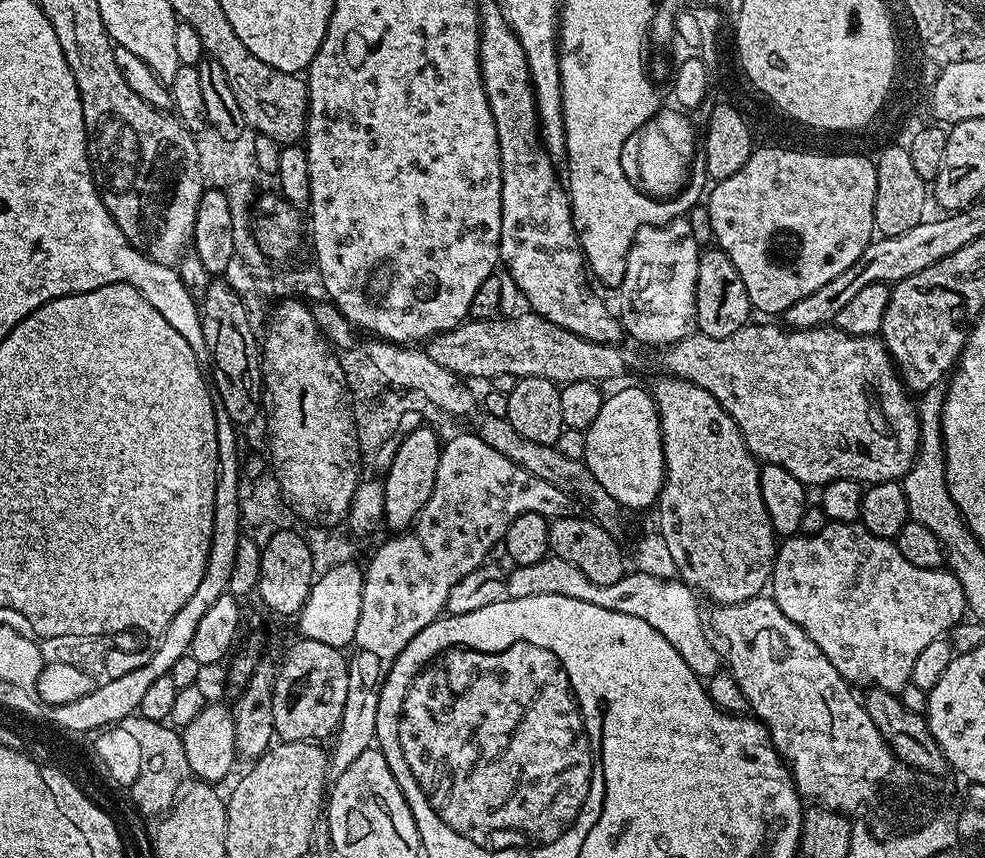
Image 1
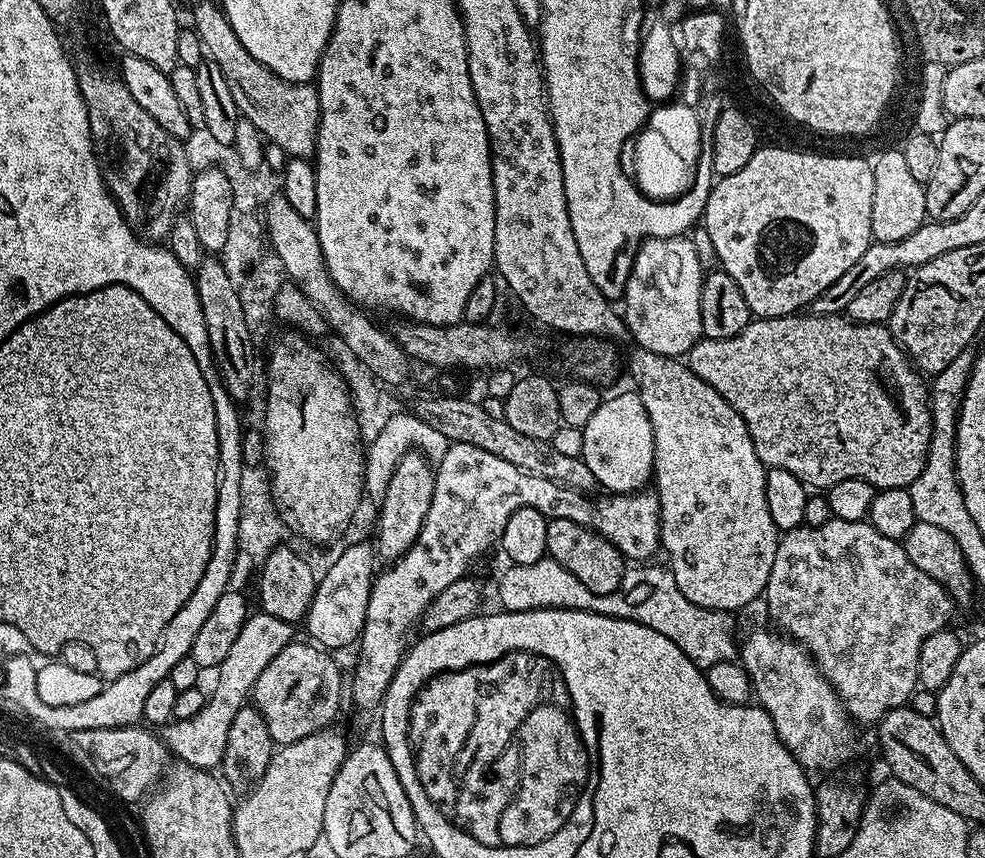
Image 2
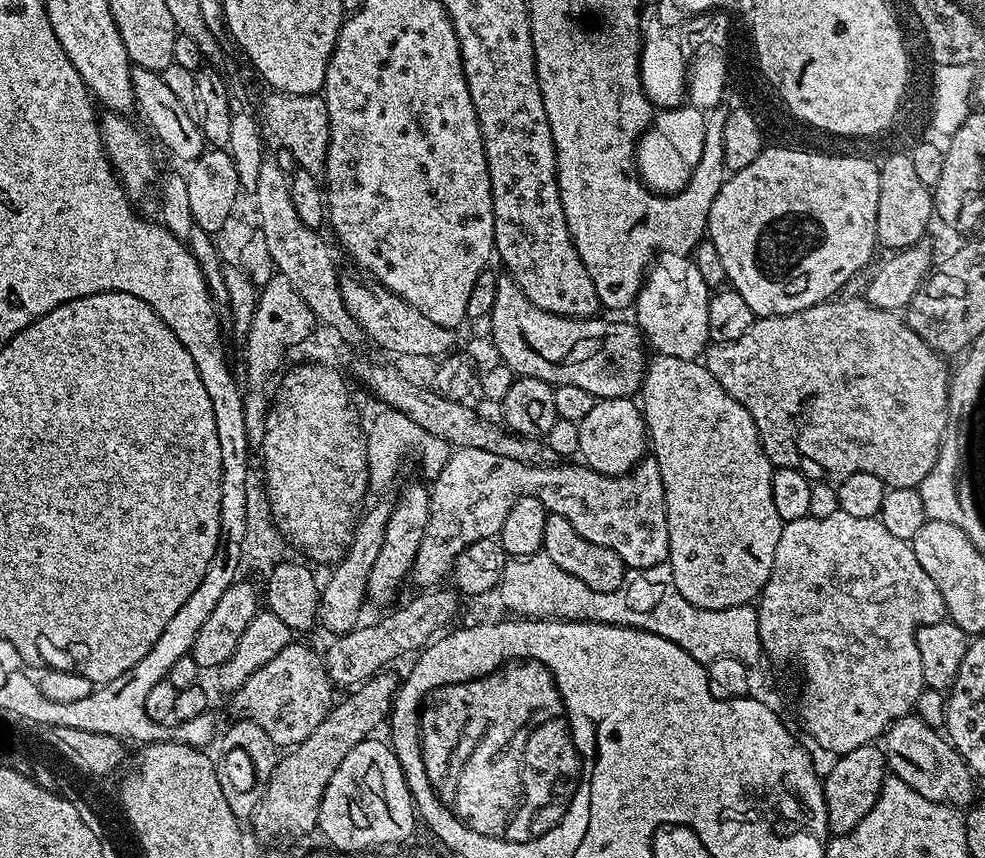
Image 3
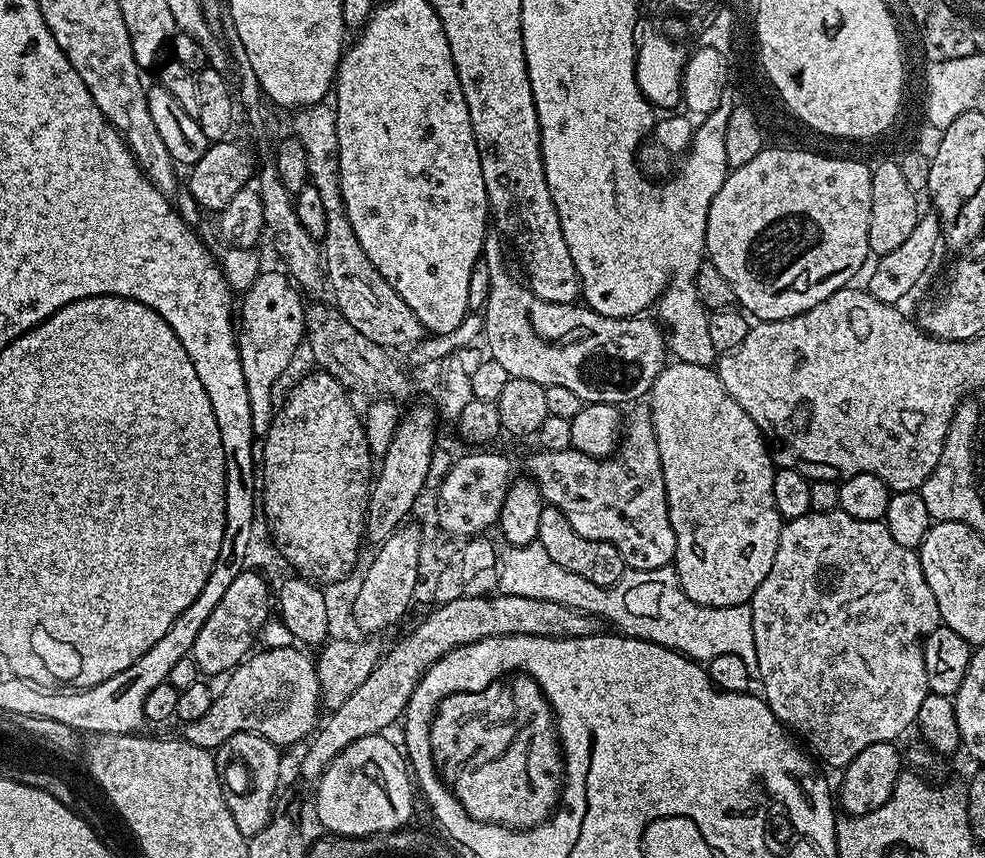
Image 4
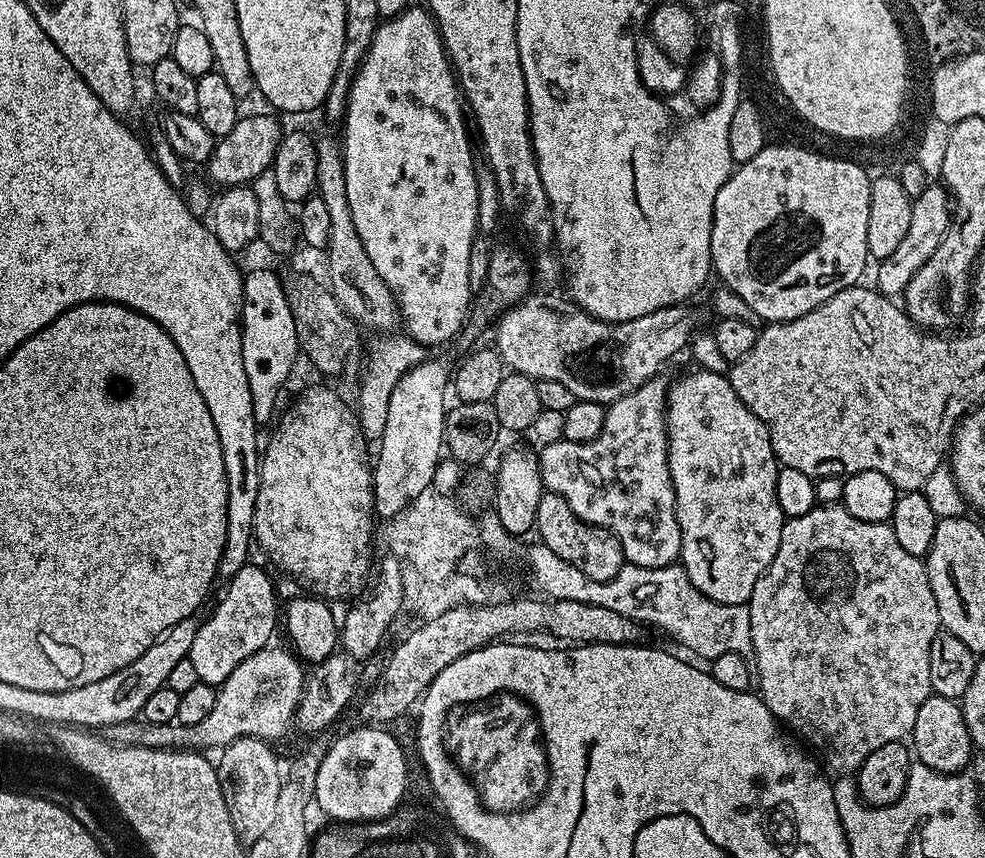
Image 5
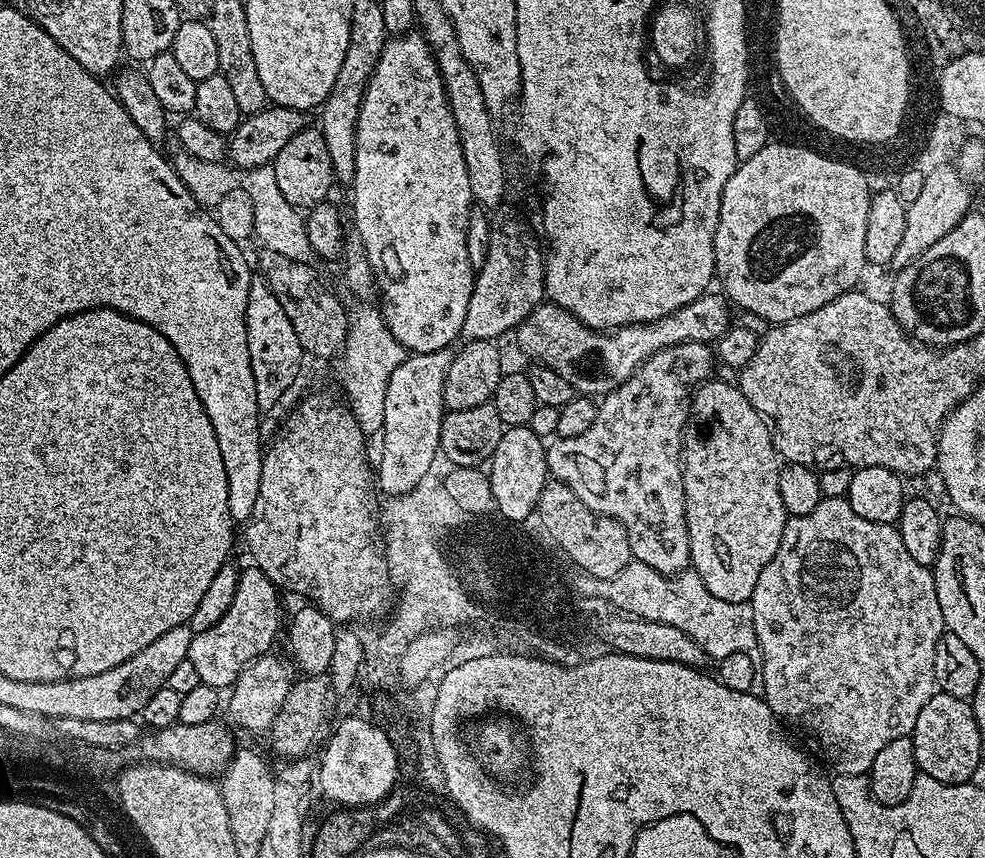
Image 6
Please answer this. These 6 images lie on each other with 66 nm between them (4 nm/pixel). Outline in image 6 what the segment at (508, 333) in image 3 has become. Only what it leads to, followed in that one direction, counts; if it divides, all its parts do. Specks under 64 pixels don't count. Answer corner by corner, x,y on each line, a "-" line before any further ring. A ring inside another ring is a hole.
712,290
705,292
703,296
694,298
694,302
666,314
666,318
660,318
649,324
628,324
624,328
617,328
609,332
588,328
564,308
559,308
557,304
551,302
545,302
522,321
519,328
515,329
514,337
516,336
517,346
530,359
536,360
532,362
554,370
554,374
558,374
558,378
566,378
566,382
570,382
570,386
575,388
577,393
602,398
607,392
612,392
618,386
622,386
626,382
626,378
630,378
637,372
658,350
682,342
702,342
709,346
715,345
733,323
734,312
729,301
723,295
715,296
714,292

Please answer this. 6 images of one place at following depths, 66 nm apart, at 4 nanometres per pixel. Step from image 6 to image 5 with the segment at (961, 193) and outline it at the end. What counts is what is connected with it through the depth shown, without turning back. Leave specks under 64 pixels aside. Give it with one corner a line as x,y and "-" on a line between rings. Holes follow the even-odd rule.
930,186
921,196
912,200
909,233
903,236
894,254
890,254
885,260
875,265
876,281
874,284
880,295
889,298
899,297
906,290
910,278
914,278
914,274
918,274
918,270
926,266
930,254
934,254
938,242
944,237
950,219
950,196
943,187
940,188

